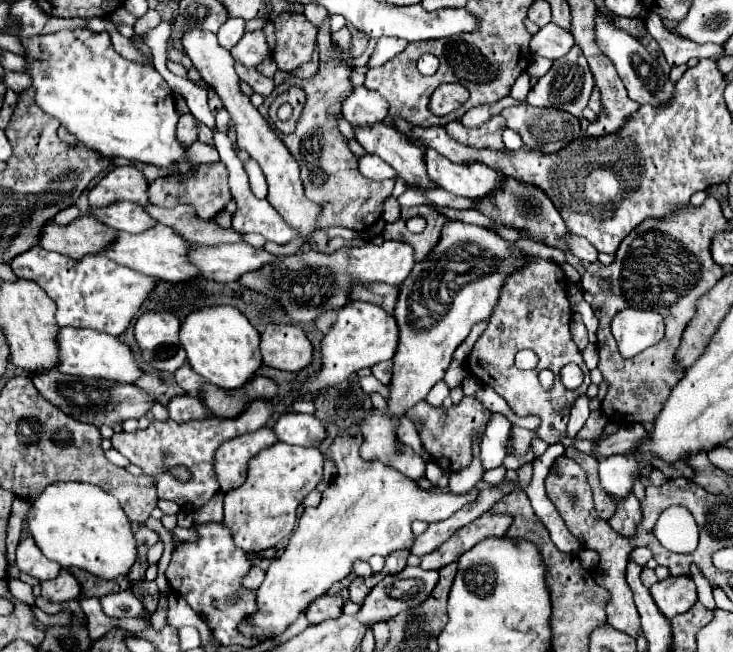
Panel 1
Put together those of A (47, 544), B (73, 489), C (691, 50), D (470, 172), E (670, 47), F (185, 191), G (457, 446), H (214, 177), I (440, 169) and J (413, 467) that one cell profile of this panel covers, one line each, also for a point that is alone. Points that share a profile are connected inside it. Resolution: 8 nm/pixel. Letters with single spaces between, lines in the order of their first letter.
A B
C E
D I
F H
G
J

